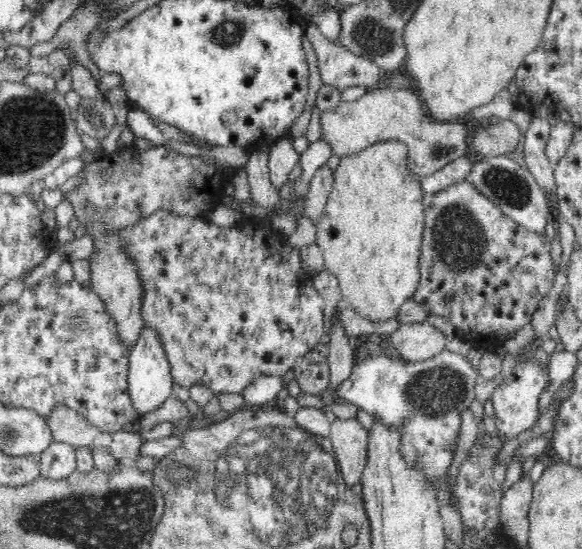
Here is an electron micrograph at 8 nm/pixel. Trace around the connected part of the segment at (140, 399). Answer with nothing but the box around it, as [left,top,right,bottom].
[128,325,174,413]

